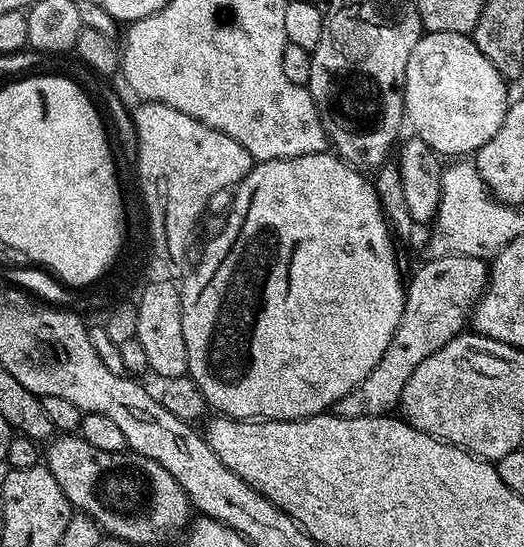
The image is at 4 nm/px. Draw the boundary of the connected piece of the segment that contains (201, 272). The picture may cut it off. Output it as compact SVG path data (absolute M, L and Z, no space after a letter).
M325 152L298 156L286 160L256 162L251 172L237 183L230 212L218 235L204 248L196 266L180 284L182 304L182 332L186 341L188 377L192 378L202 392L209 407L217 415L237 420L271 420L273 422L298 422L313 418L315 414L331 411L350 388L362 384L374 364L382 360L382 352L394 336L394 328L402 320L402 308L406 293L405 275L400 275L396 263L396 246L392 231L380 207L376 187L368 182L363 173L355 170L349 162L343 162L335 153Z

